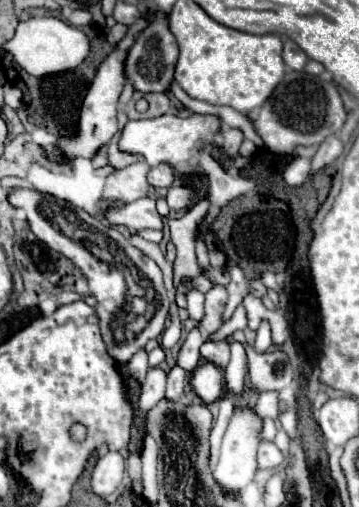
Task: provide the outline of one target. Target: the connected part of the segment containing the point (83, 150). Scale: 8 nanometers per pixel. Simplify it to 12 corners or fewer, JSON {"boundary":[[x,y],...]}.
{"boundary":[[149,18],[129,26],[99,66],[65,156],[91,158],[117,132],[125,50]]}

